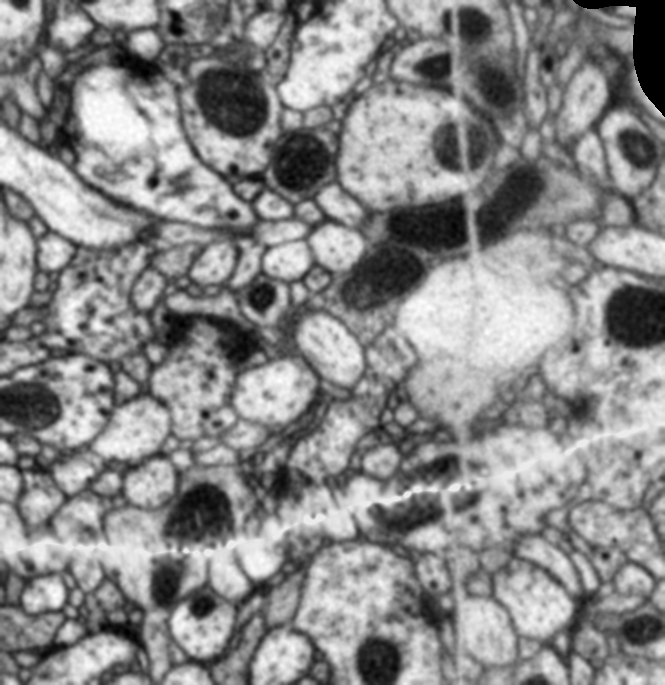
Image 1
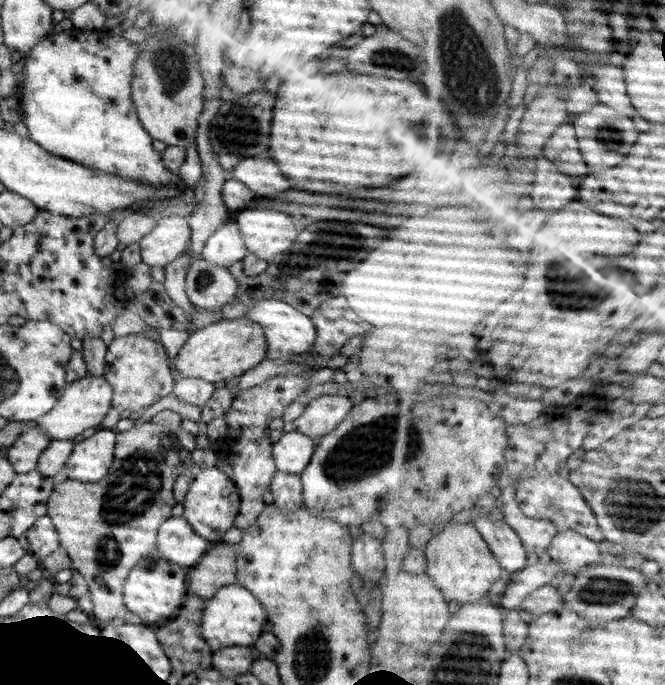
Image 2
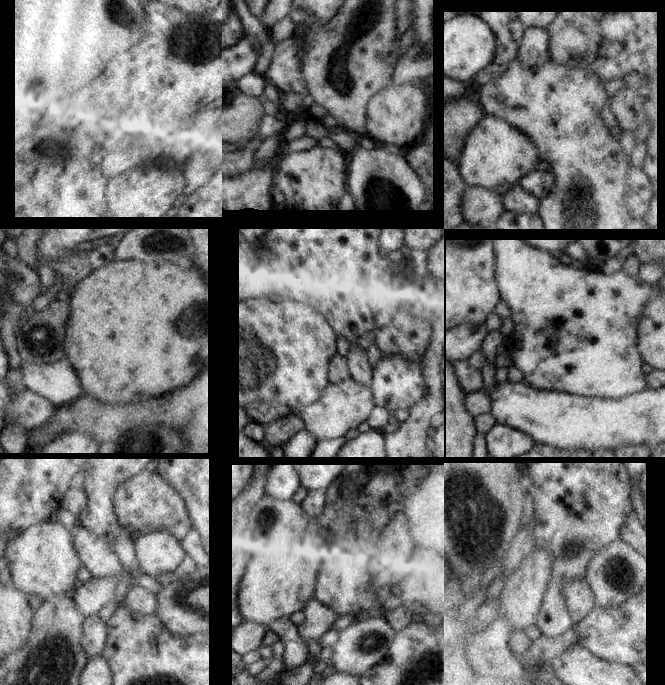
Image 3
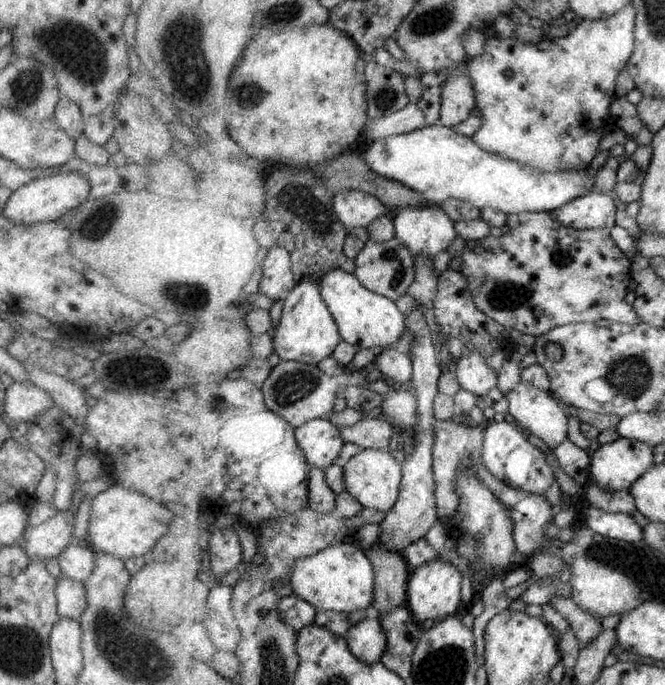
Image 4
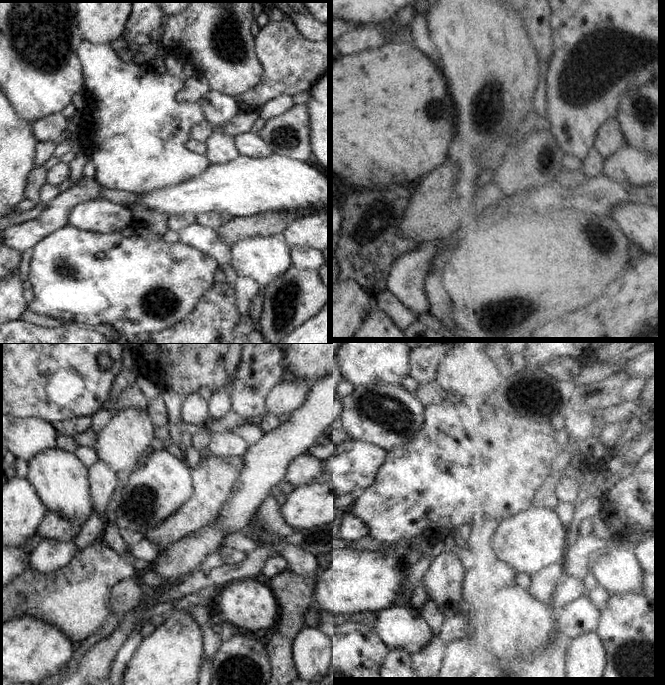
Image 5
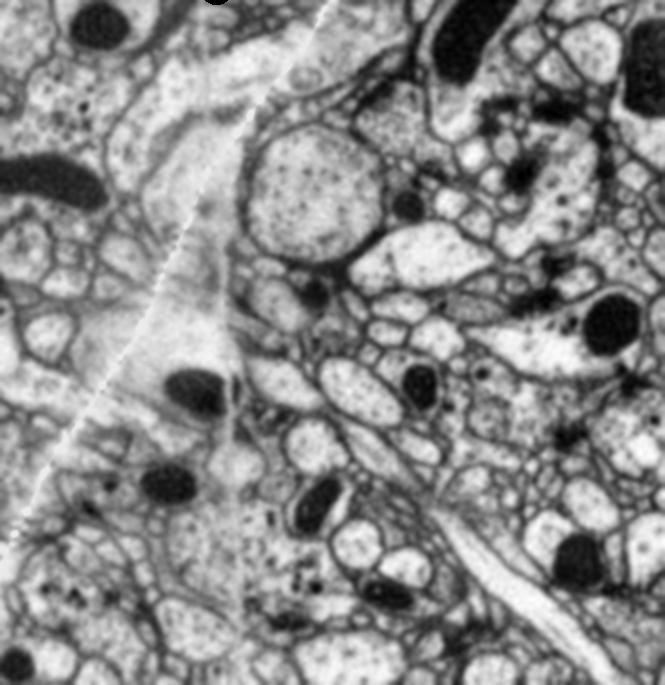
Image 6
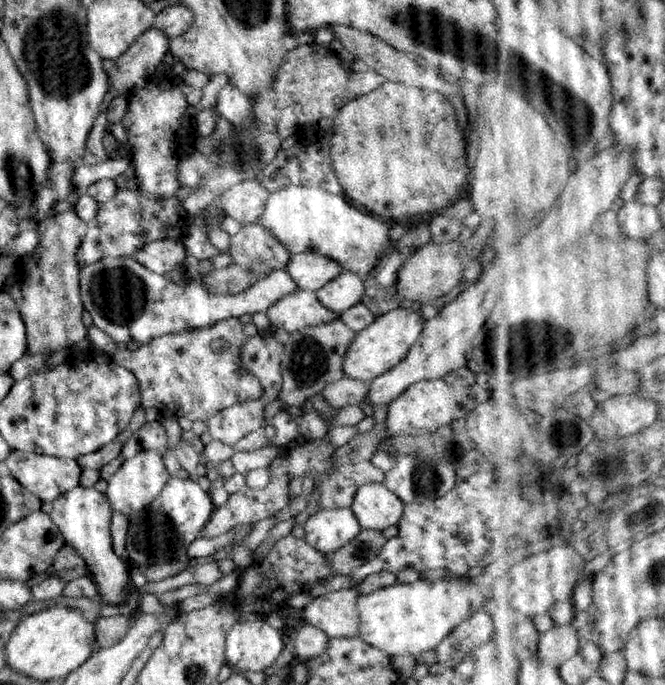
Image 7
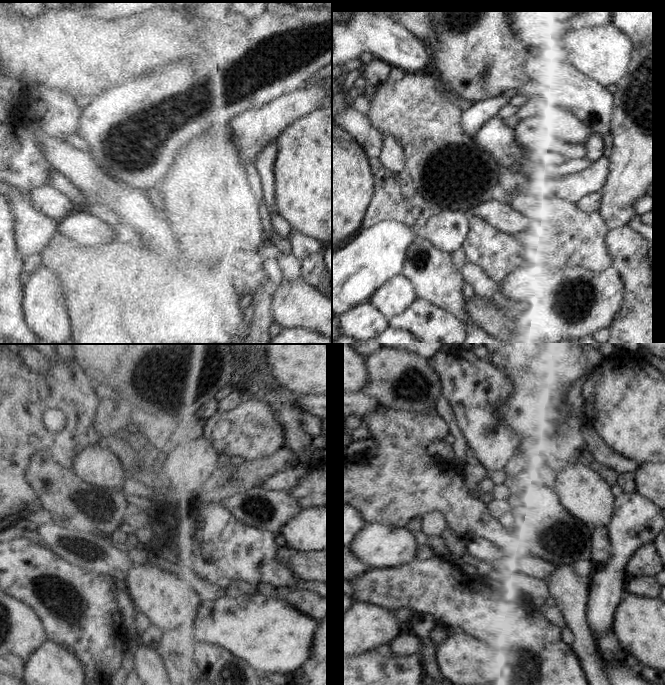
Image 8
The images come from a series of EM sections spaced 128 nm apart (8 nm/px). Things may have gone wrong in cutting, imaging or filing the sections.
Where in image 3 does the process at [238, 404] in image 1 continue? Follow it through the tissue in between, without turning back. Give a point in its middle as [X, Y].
[277, 582]

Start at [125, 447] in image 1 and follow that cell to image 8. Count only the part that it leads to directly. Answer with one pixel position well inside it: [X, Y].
[588, 496]

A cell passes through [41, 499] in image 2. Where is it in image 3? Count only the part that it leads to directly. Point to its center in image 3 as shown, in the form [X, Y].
[225, 65]

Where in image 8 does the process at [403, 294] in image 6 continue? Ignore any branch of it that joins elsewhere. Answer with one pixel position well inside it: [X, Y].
[399, 294]

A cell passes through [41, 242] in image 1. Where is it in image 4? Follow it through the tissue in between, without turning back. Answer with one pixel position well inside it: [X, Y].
[593, 211]

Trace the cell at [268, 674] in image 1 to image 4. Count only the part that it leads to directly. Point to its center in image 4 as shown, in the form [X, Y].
[341, 579]

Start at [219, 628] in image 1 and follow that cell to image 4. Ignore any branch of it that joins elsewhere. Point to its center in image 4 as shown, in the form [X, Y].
[435, 590]

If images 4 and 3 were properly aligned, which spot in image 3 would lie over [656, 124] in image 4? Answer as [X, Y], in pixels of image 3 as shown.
[464, 360]

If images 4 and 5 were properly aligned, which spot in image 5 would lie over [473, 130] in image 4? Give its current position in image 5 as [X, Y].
[206, 152]

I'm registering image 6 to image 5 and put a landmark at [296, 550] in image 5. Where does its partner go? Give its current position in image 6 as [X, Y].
[433, 615]

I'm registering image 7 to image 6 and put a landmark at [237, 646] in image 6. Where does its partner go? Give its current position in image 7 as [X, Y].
[505, 600]

